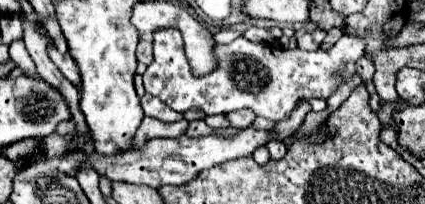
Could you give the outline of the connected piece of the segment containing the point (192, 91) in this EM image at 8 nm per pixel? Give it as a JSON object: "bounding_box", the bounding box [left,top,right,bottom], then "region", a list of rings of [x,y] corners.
{"bounding_box":[143,29,365,121],"region":[[[159,29],[153,37],[153,55],[155,61],[143,73],[145,91],[159,97],[173,111],[185,113],[197,107],[205,111],[205,115],[217,115],[251,109],[255,115],[281,121],[291,115],[301,99],[329,99],[329,95],[355,73],[355,61],[365,55],[365,41],[355,35],[343,35],[327,51],[301,51],[283,49],[277,43],[251,43],[245,37],[237,37],[227,45],[215,47],[219,67],[213,73],[193,77],[185,59],[181,33],[177,29]]]}

